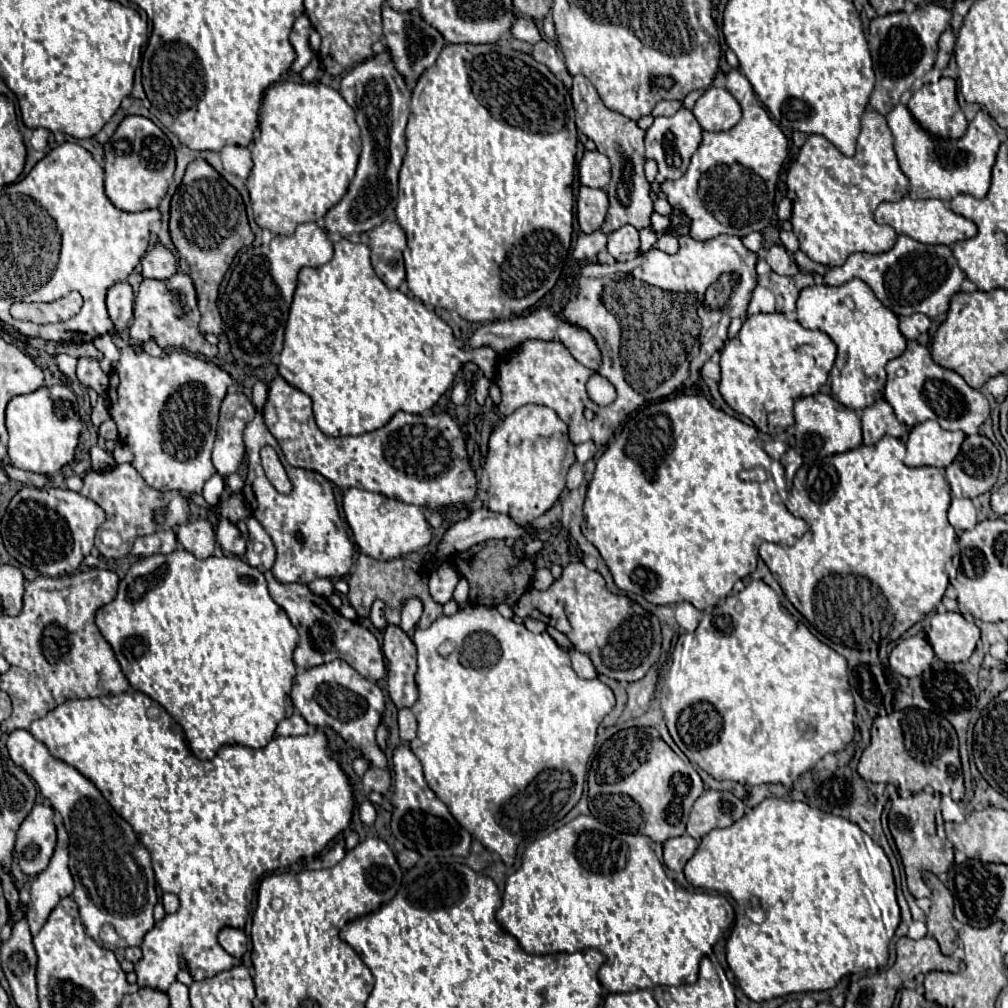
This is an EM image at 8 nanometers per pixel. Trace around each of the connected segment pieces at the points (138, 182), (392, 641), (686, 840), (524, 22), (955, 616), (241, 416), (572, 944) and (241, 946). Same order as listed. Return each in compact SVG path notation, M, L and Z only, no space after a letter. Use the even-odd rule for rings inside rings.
M126 116L120 122L114 136L104 144L104 152L106 152L104 188L106 188L106 196L110 198L110 202L124 212L142 212L142 210L158 208L158 204L166 196L170 180L174 178L174 148L170 144L168 136L152 120L148 120L144 116Z
M386 626L384 656L388 658L388 694L398 710L412 708L418 700L416 674L416 646L400 626Z
M688 834L670 838L664 842L664 864L674 872L682 872L684 864L694 856L696 848L698 848L698 842Z
M518 18L512 26L512 36L516 36L518 40L524 40L524 42L530 42L530 44L536 44L542 40L532 18Z
M936 612L930 618L926 636L940 660L964 662L972 656L976 642L980 640L980 630L958 612Z
M228 392L220 406L220 422L216 434L216 446L212 450L212 462L218 474L228 476L240 468L244 458L244 428L254 420L252 402L240 392Z
M578 816L564 824L562 828L554 830L552 834L534 840L526 852L522 854L522 866L516 870L516 874L510 874L506 880L506 890L502 896L502 906L496 912L496 918L504 924L504 928L518 938L520 946L528 954L554 954L554 952L578 952L586 948L596 948L606 956L604 966L598 972L602 988L608 992L634 992L640 988L652 990L654 986L682 986L682 984L694 984L698 980L698 966L704 956L712 952L712 946L718 942L720 934L724 934L732 922L734 922L734 910L720 894L706 894L706 892L688 892L682 886L674 884L666 872L662 862L656 858L650 840L642 834L622 834L612 830L610 826L598 822L594 816Z
M226 926L226 928L220 930L218 942L220 942L220 946L222 946L228 954L232 954L232 956L238 958L238 960L242 958L242 954L246 952L246 946L248 946L248 940L246 940L244 930L230 928L230 926Z

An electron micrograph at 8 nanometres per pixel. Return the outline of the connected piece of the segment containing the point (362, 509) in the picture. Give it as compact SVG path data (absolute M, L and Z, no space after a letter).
M350 488L344 494L342 508L346 514L346 522L352 528L354 542L360 546L360 550L376 560L392 560L410 552L418 552L426 548L432 540L430 526L418 506L404 504L394 498L386 498L376 492Z

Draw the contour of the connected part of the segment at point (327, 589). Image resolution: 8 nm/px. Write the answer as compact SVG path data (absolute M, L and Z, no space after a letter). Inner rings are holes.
M320 578L320 580L314 580L312 584L310 584L310 588L316 592L316 594L320 594L320 596L330 596L330 594L334 594L334 584L332 584L332 580L326 580L326 578Z

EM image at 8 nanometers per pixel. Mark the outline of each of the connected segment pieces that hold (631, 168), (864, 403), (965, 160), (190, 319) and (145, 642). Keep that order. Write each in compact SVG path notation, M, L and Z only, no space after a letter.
M576 76L572 84L572 102L576 110L576 126L582 130L590 140L594 140L596 150L604 156L608 156L612 164L612 180L606 186L608 198L610 198L610 208L606 222L602 224L602 232L610 234L618 230L624 224L632 224L634 228L642 230L650 226L650 214L654 212L654 202L650 198L650 182L644 176L644 130L638 128L638 124L614 110L608 110L596 88L590 84L586 76Z
M854 278L838 288L826 284L804 288L798 296L796 312L804 328L826 332L838 348L830 372L832 394L838 402L860 412L884 396L886 364L904 352L906 338L898 330L898 316L874 296L868 284Z
M898 104L892 112L886 114L886 122L892 130L896 154L900 160L902 172L910 180L910 192L916 198L940 198L950 200L956 194L972 194L974 198L984 198L990 188L992 166L1000 148L1000 140L984 112L978 112L976 118L968 124L968 132L960 140L932 140L910 116L904 104Z
M176 272L168 280L142 280L138 296L134 302L134 318L130 322L130 340L132 344L144 344L154 340L160 348L180 348L198 356L212 360L218 354L218 348L208 344L198 332L200 310L194 282L188 274Z
M178 548L170 554L154 554L148 558L140 558L132 564L132 568L120 580L116 598L97 611L95 622L96 626L100 628L102 636L106 638L106 642L112 646L116 660L122 666L122 672L128 678L130 686L136 692L142 692L148 698L156 700L184 728L190 750L196 758L210 760L216 756L218 748L224 744L242 744L248 748L262 748L274 738L278 722L286 716L284 706L286 706L286 698L292 688L292 680L296 676L292 652L298 644L298 632L292 626L292 622L288 620L286 612L268 594L264 574L258 572L256 568L252 568L250 564L246 564L242 558L238 558L238 556L210 556L206 560L198 560L190 552L186 552L184 548Z

